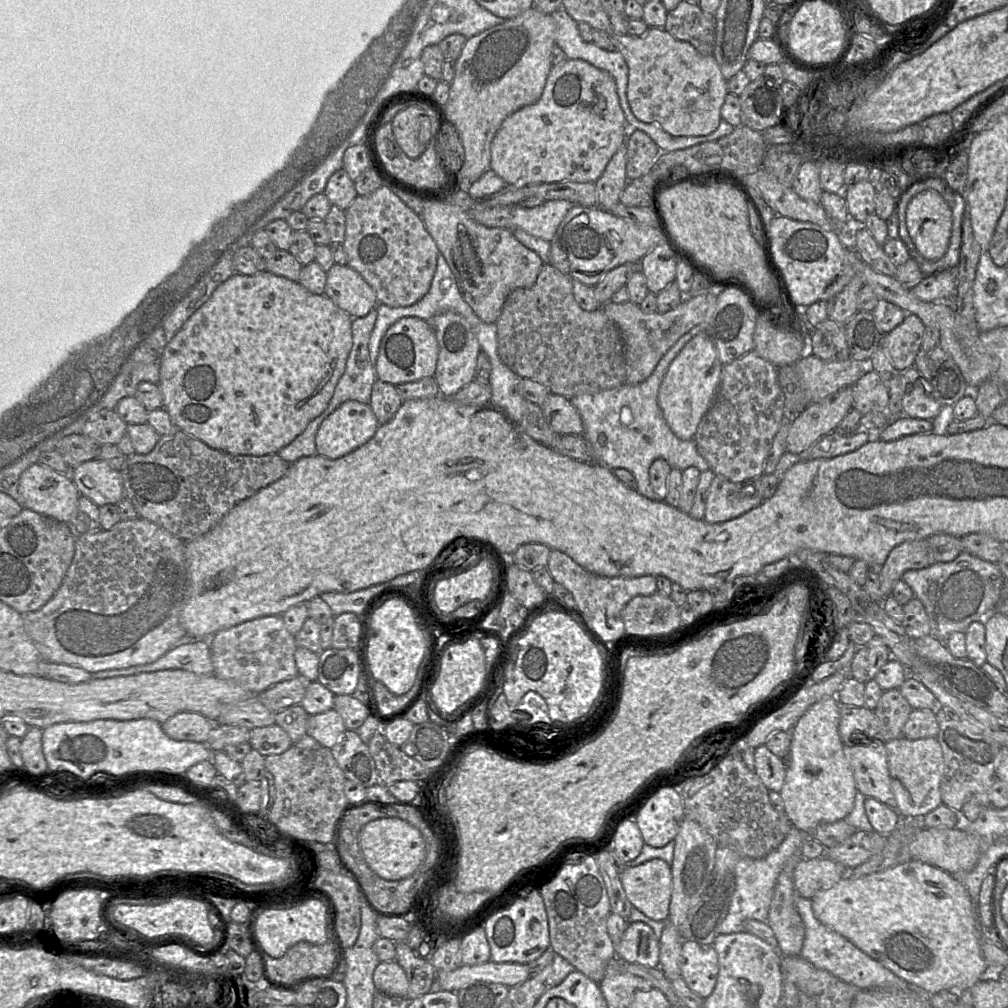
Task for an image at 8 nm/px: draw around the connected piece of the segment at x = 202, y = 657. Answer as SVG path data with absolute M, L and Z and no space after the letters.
M185 636L177 645L150 664L125 669L104 670L90 674L91 679L107 679L167 669L181 669L199 675L214 674L208 639L193 639Z

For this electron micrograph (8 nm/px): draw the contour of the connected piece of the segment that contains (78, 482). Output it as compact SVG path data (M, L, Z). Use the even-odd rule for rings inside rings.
M99 458L71 468L69 476L79 493L98 507L117 504L125 497L121 473Z

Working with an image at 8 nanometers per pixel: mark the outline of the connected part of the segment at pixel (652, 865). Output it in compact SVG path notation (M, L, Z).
M659 858L627 867L620 875L634 908L656 921L667 921L672 894L670 865Z

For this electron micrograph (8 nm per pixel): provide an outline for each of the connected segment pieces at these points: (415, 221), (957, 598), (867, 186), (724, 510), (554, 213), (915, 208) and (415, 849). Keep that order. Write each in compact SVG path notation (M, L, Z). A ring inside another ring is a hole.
M384 185L370 194L357 195L345 210L345 215L343 245L347 265L371 286L379 303L406 307L419 301L430 289L439 255L439 249L421 216Z
M967 552L960 553L951 562L908 570L901 579L923 604L929 620L930 636L944 644L952 633L965 633L972 622L984 623L984 619L994 612L1001 601L1001 592L1006 583L997 563L982 560Z
M867 180L847 188L845 200L854 224L863 225L866 219L875 213L876 193L876 188Z
M715 475L708 489L703 520L710 524L723 523L759 506L764 500L756 485L757 479L731 482L723 476ZM747 483L755 487L753 495L747 495Z
M550 200L534 208L511 208L512 228L520 228L550 242L567 212L575 205L566 200Z
M925 190L915 195L906 208L906 226L915 248L929 261L938 261L944 255L949 257L952 248L952 212L936 190Z
M396 817L376 819L364 825L358 833L358 846L370 869L389 881L411 876L425 859L425 843L419 830Z

